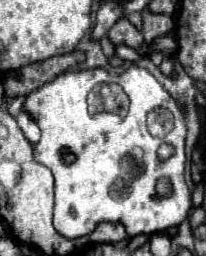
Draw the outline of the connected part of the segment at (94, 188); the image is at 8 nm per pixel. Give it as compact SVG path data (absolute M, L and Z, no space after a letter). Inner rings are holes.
M130 66L124 74L114 78L114 82L118 82L130 98L128 114L122 118L118 128L104 132L96 126L86 108L88 92L100 82L110 82L110 74L104 68L68 70L52 82L46 82L42 88L30 92L22 104L22 110L28 112L42 130L42 138L34 146L34 160L48 166L56 180L56 232L74 240L90 234L100 222L120 222L132 238L138 234L150 236L164 232L170 226L178 226L186 220L190 210L190 188L184 180L186 124L178 104L146 68ZM154 108L166 108L174 114L174 128L164 138L154 138L146 128L146 116ZM162 142L176 148L176 154L166 162L156 158L156 150ZM60 148L74 152L76 162L64 164L60 160ZM136 150L142 156L140 166L136 166ZM162 176L172 182L172 194L166 198L156 192L156 180Z

